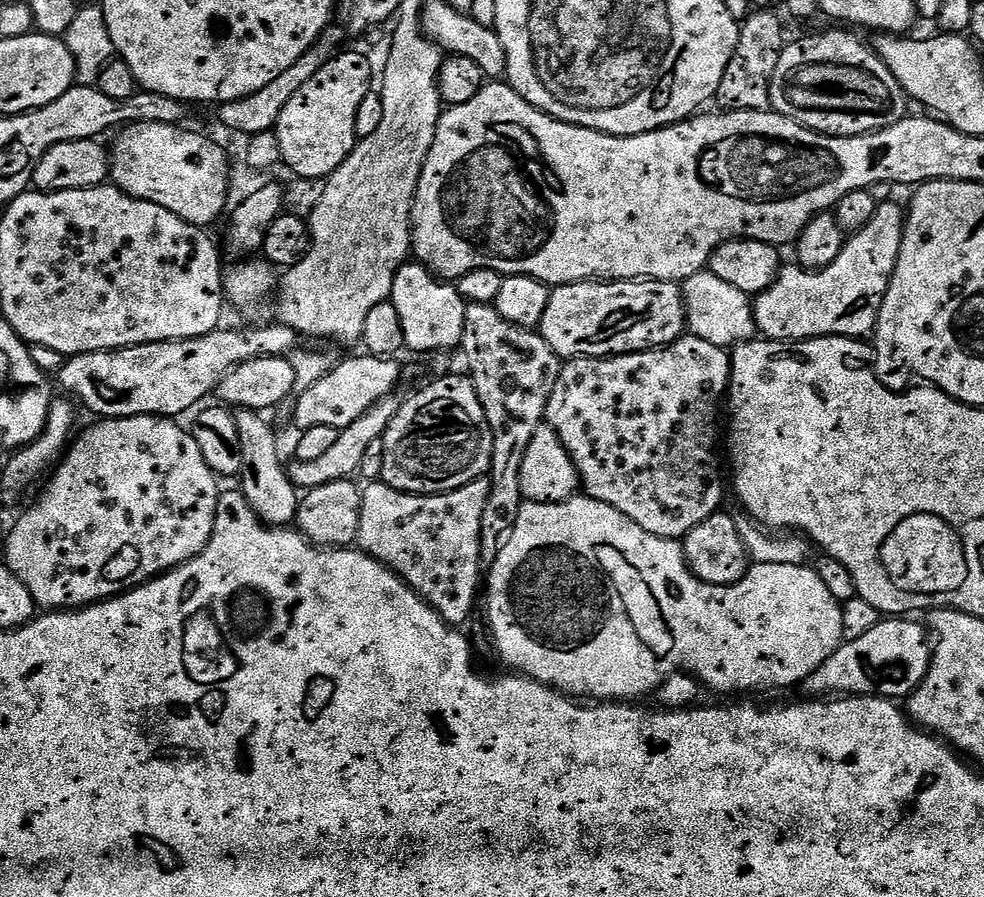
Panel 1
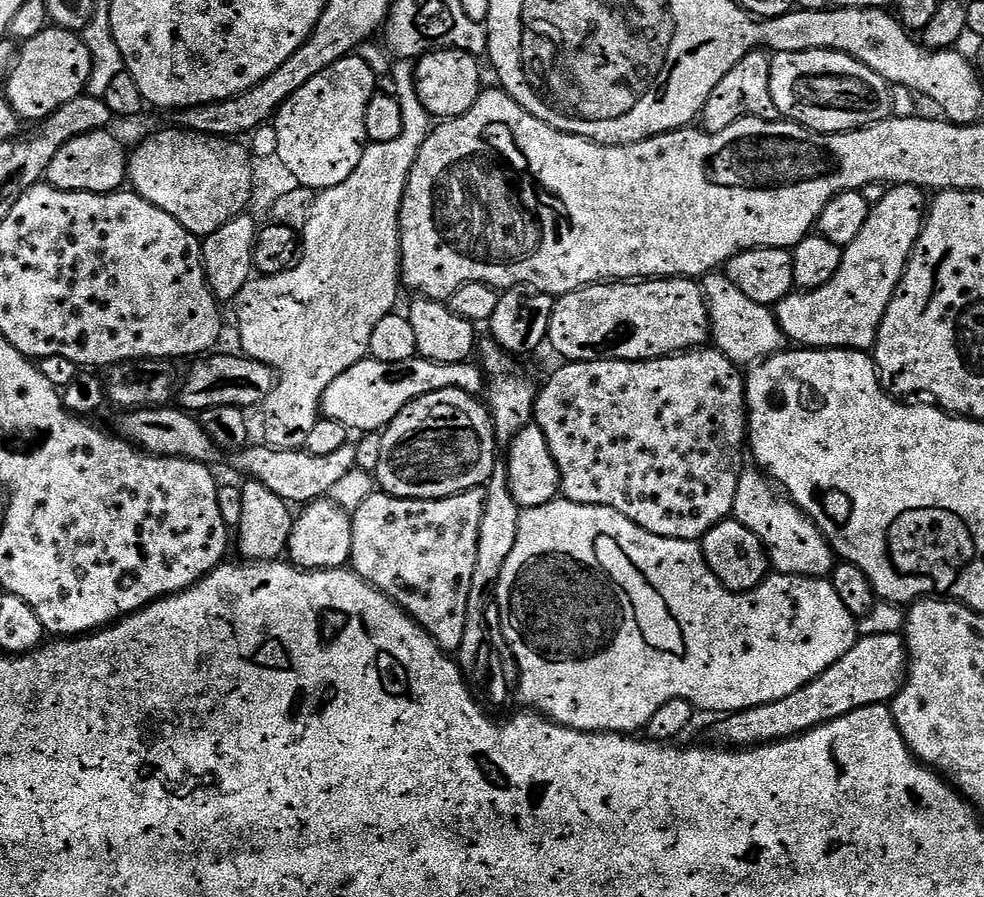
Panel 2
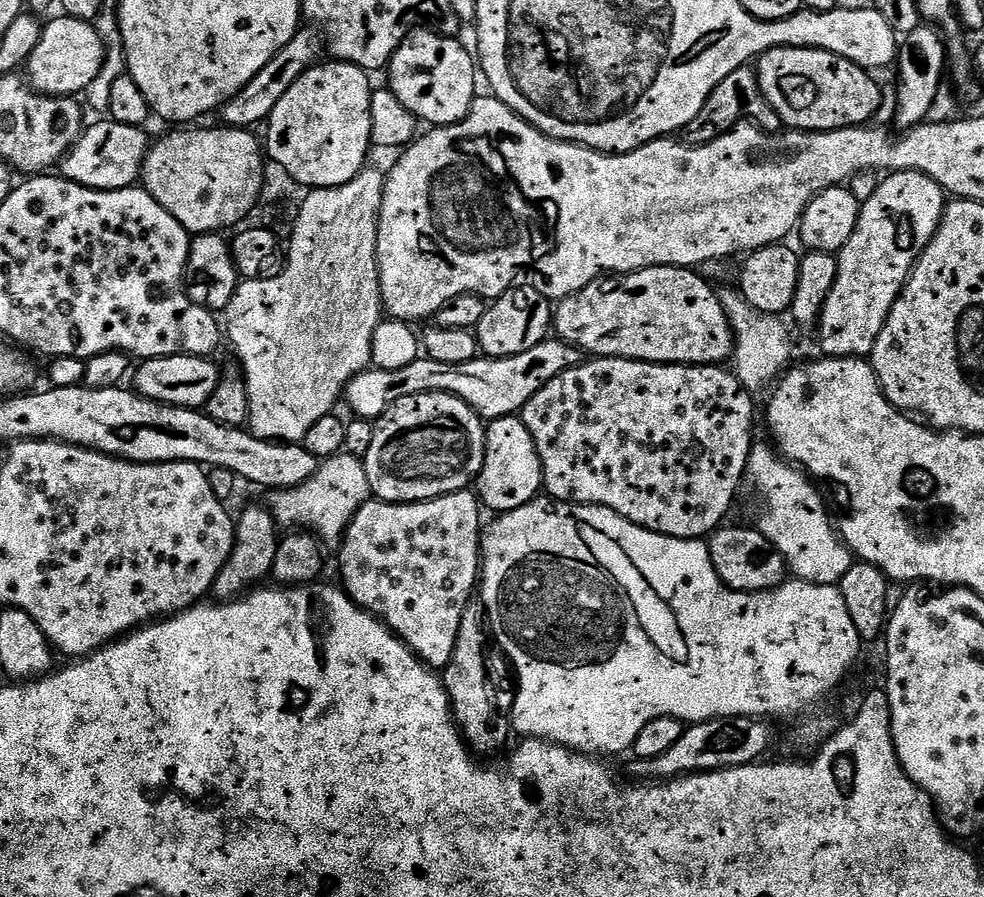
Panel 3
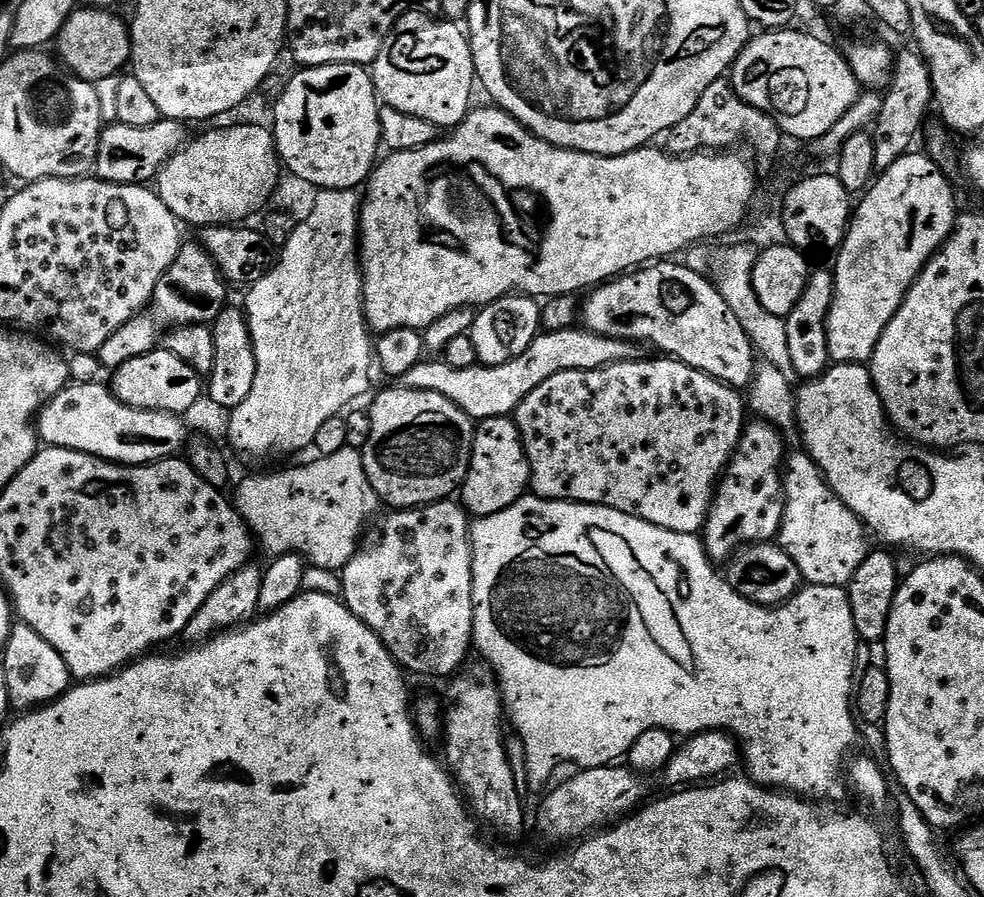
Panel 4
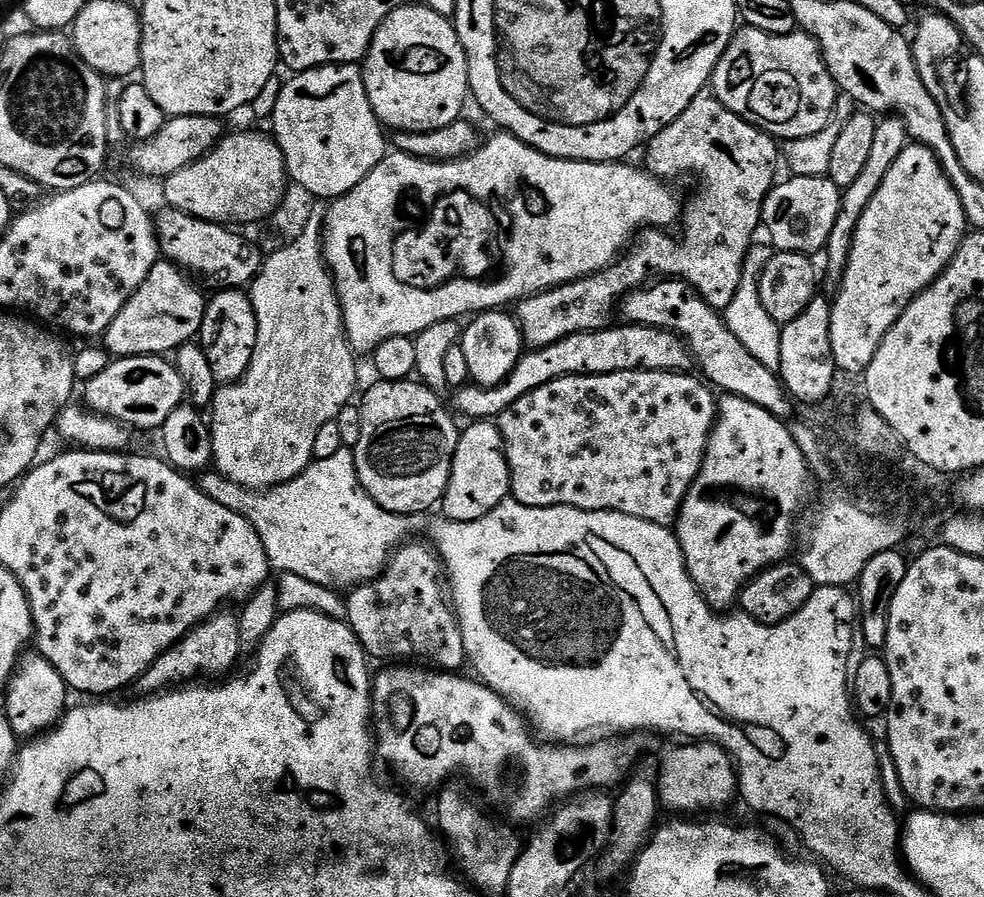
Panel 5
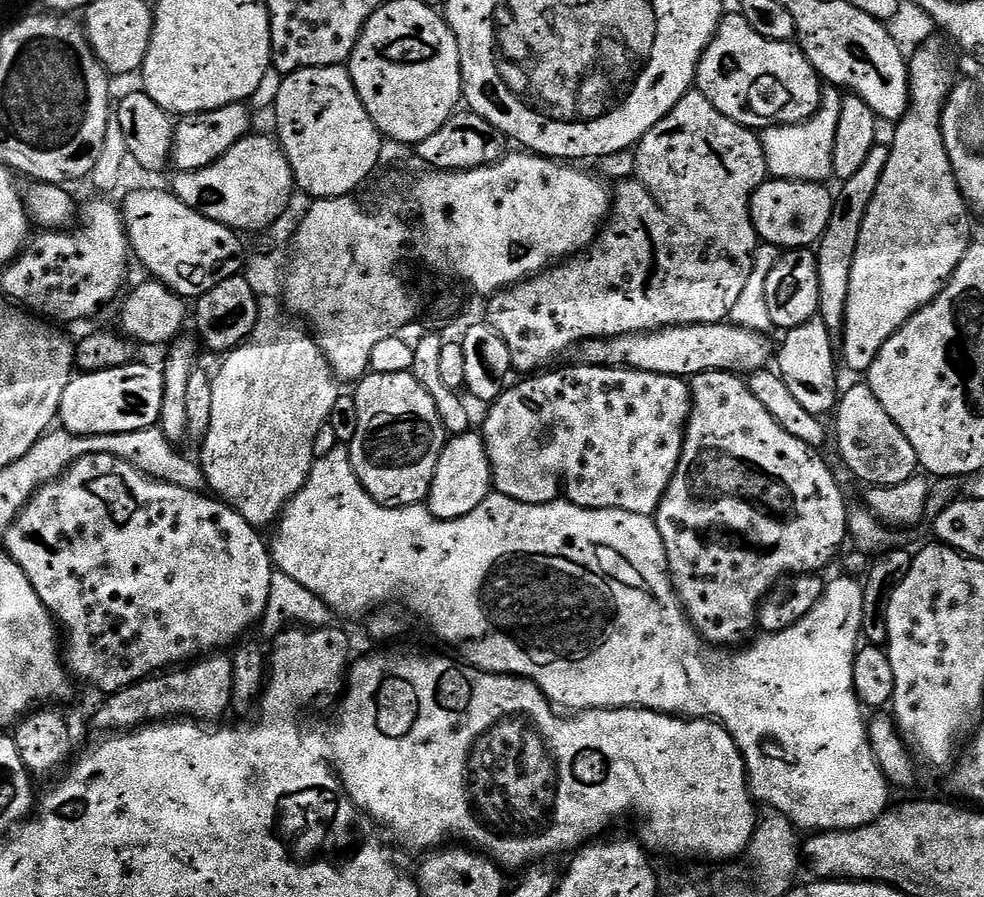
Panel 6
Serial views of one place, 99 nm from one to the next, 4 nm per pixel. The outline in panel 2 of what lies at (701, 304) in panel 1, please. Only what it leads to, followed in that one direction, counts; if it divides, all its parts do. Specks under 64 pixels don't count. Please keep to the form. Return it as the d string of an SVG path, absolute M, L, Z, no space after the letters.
M718 270L705 273L701 277L700 285L711 319L711 339L717 351L730 358L733 364L752 366L783 349L786 337L776 320L775 313L767 305L751 301L734 282L730 282L727 273Z

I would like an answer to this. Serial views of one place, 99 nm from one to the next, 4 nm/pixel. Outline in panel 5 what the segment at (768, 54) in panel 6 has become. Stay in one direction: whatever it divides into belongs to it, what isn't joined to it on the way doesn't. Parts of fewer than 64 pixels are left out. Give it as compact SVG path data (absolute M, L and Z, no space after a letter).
M747 26L737 27L732 40L726 46L718 66L712 71L710 91L738 118L750 122L755 128L769 132L777 141L787 142L817 136L833 123L833 112L838 97L838 89L820 48L815 40L803 30L788 32L779 36L773 32L763 32Z

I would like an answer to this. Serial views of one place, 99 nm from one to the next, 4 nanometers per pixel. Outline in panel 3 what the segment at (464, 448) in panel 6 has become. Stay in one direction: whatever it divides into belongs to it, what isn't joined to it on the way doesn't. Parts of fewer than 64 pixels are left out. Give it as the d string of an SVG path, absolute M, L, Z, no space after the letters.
M515 415L491 421L484 433L484 465L474 481L481 505L492 514L518 510L518 506L526 506L541 495L543 482L542 462L523 419Z

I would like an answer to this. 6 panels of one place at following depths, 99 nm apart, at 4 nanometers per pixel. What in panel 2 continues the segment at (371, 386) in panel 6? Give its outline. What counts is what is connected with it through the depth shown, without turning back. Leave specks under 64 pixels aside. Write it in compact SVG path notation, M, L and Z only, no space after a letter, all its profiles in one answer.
M438 390L411 400L383 429L374 480L387 496L441 500L487 485L498 466L496 451L487 407L462 390Z

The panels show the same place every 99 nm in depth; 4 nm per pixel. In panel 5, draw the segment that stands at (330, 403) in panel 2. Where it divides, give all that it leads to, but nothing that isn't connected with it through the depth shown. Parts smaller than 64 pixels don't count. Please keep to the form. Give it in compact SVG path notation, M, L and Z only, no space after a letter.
M621 323L621 328L609 326L593 332L575 332L545 348L525 351L514 370L500 384L484 388L469 382L455 389L455 411L472 420L498 418L522 394L530 394L538 386L563 376L597 376L615 372L682 372L691 369L694 357L683 338L664 328L652 328L648 324Z

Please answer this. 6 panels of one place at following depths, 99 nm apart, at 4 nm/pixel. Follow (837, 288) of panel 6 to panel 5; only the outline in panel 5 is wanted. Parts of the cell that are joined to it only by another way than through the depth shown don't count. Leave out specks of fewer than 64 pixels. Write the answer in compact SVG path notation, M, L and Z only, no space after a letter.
M888 114L876 120L874 142L871 145L866 166L859 172L858 178L848 188L843 189L838 218L834 218L834 230L830 230L826 257L828 256L828 276L832 282L839 281L840 277L844 275L854 242L854 234L858 230L858 222L862 218L862 214L866 214L866 206L870 206L870 198L874 198L874 194L878 194L878 186L882 182L882 178L886 178L886 170L890 170L890 166L894 166L898 154L908 147L909 143L908 131L899 116Z

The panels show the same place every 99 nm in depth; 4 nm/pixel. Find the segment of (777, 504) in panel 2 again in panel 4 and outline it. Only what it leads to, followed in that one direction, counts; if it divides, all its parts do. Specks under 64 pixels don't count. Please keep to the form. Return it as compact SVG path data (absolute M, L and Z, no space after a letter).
M789 451L782 468L784 513L778 533L780 548L790 554L805 585L844 588L854 578L854 570L862 566L870 551L864 524L833 494L824 481L820 467L807 452Z

